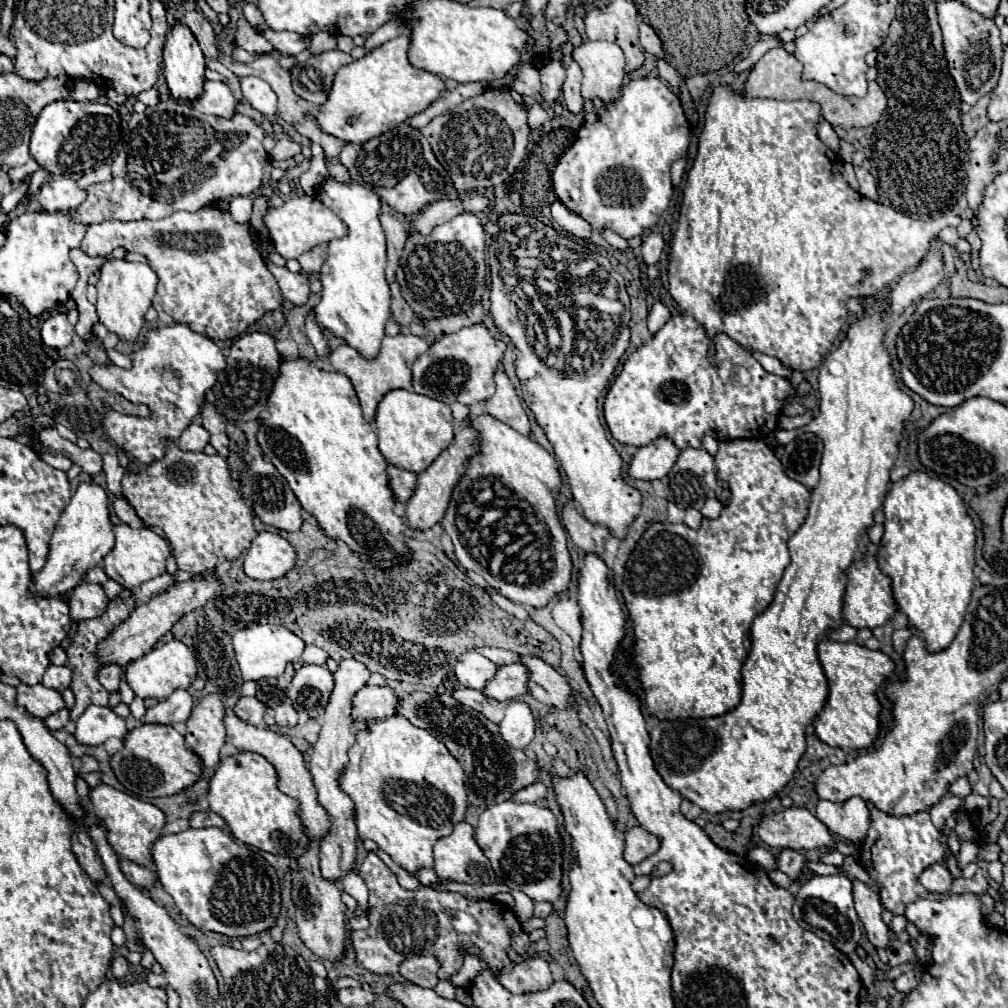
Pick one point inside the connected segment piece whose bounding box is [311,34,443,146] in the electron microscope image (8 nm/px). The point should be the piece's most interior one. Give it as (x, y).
(369, 96)

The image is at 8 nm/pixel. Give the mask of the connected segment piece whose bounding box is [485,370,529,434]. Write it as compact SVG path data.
M495 370L497 392L485 402L485 410L501 420L503 424L515 428L521 434L529 434L529 418L521 406L521 400L515 394L515 388L503 370Z

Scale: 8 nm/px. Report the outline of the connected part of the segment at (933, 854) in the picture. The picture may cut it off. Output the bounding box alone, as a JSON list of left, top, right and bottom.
[861,806,945,914]

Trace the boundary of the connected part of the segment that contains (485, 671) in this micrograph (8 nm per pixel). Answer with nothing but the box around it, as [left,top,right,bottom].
[453,652,497,690]

